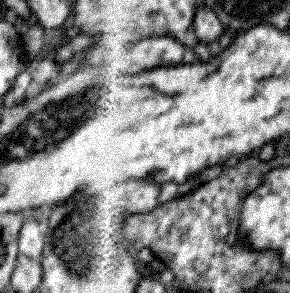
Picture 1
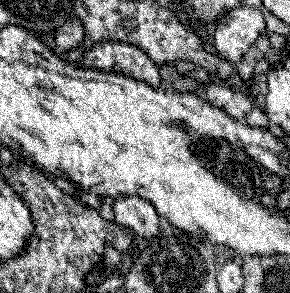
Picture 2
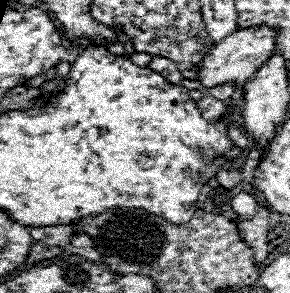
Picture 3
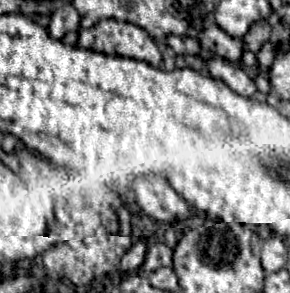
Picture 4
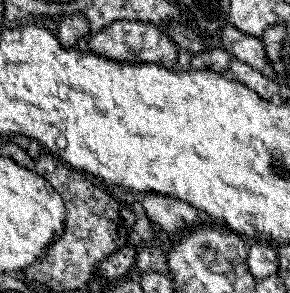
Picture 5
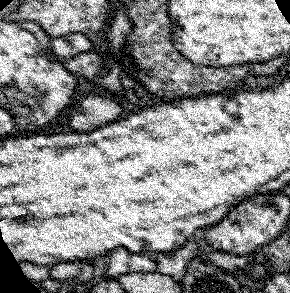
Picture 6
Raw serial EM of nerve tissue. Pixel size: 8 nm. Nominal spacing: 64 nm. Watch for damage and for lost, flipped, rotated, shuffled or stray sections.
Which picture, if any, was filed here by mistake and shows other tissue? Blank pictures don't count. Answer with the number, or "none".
3

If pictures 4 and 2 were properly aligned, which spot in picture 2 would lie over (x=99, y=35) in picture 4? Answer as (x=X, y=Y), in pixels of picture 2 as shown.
(x=101, y=54)

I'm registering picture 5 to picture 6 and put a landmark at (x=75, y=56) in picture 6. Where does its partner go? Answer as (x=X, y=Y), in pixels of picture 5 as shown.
(x=162, y=275)

